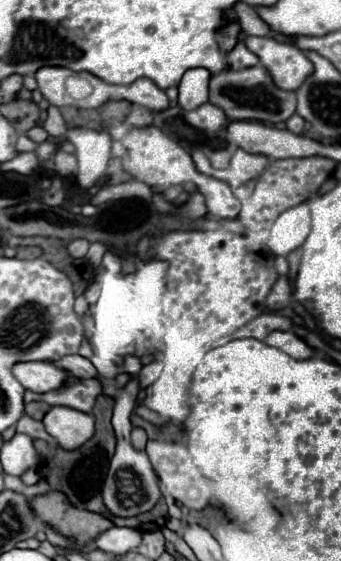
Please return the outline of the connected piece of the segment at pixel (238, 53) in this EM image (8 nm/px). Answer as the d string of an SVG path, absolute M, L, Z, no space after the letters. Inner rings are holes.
M240 33L238 35L238 43L236 43L236 51L234 51L234 59L236 59L236 69L246 69L246 67L254 67L260 59L252 53L252 51L248 51L248 47L244 45L244 39L246 39L246 35L244 33Z

